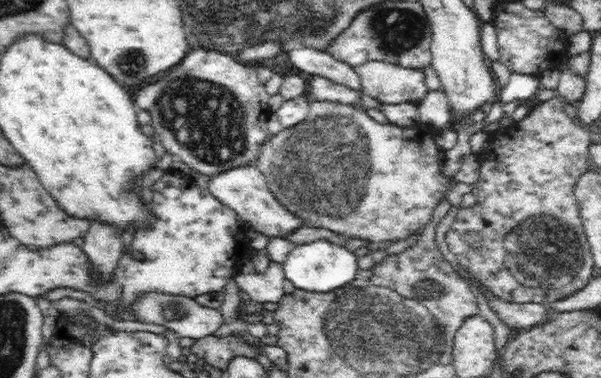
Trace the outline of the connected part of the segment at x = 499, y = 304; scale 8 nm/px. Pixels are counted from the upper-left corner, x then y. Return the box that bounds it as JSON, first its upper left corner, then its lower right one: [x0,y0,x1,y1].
[464,269,549,331]

